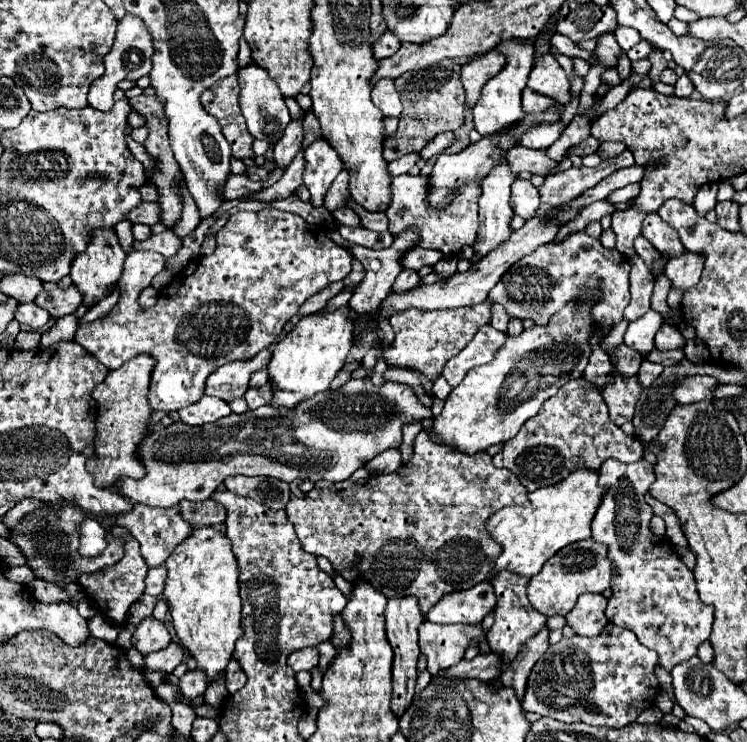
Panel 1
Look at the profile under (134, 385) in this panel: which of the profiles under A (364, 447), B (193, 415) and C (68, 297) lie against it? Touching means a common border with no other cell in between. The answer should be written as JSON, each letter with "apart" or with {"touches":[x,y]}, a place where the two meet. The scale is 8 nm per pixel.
{"A":{"touches":[138,462]},"B":"apart","C":"apart"}

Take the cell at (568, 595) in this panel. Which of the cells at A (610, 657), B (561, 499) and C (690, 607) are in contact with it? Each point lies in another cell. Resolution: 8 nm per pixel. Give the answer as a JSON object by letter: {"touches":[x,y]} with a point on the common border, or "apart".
{"A":"apart","B":{"touches":[557,553]},"C":{"touches":[607,557]}}

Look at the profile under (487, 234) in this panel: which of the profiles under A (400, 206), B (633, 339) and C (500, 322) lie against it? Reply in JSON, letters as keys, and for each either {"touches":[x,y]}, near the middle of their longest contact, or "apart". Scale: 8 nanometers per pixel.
{"A":{"touches":[477,215]},"B":"apart","C":"apart"}

